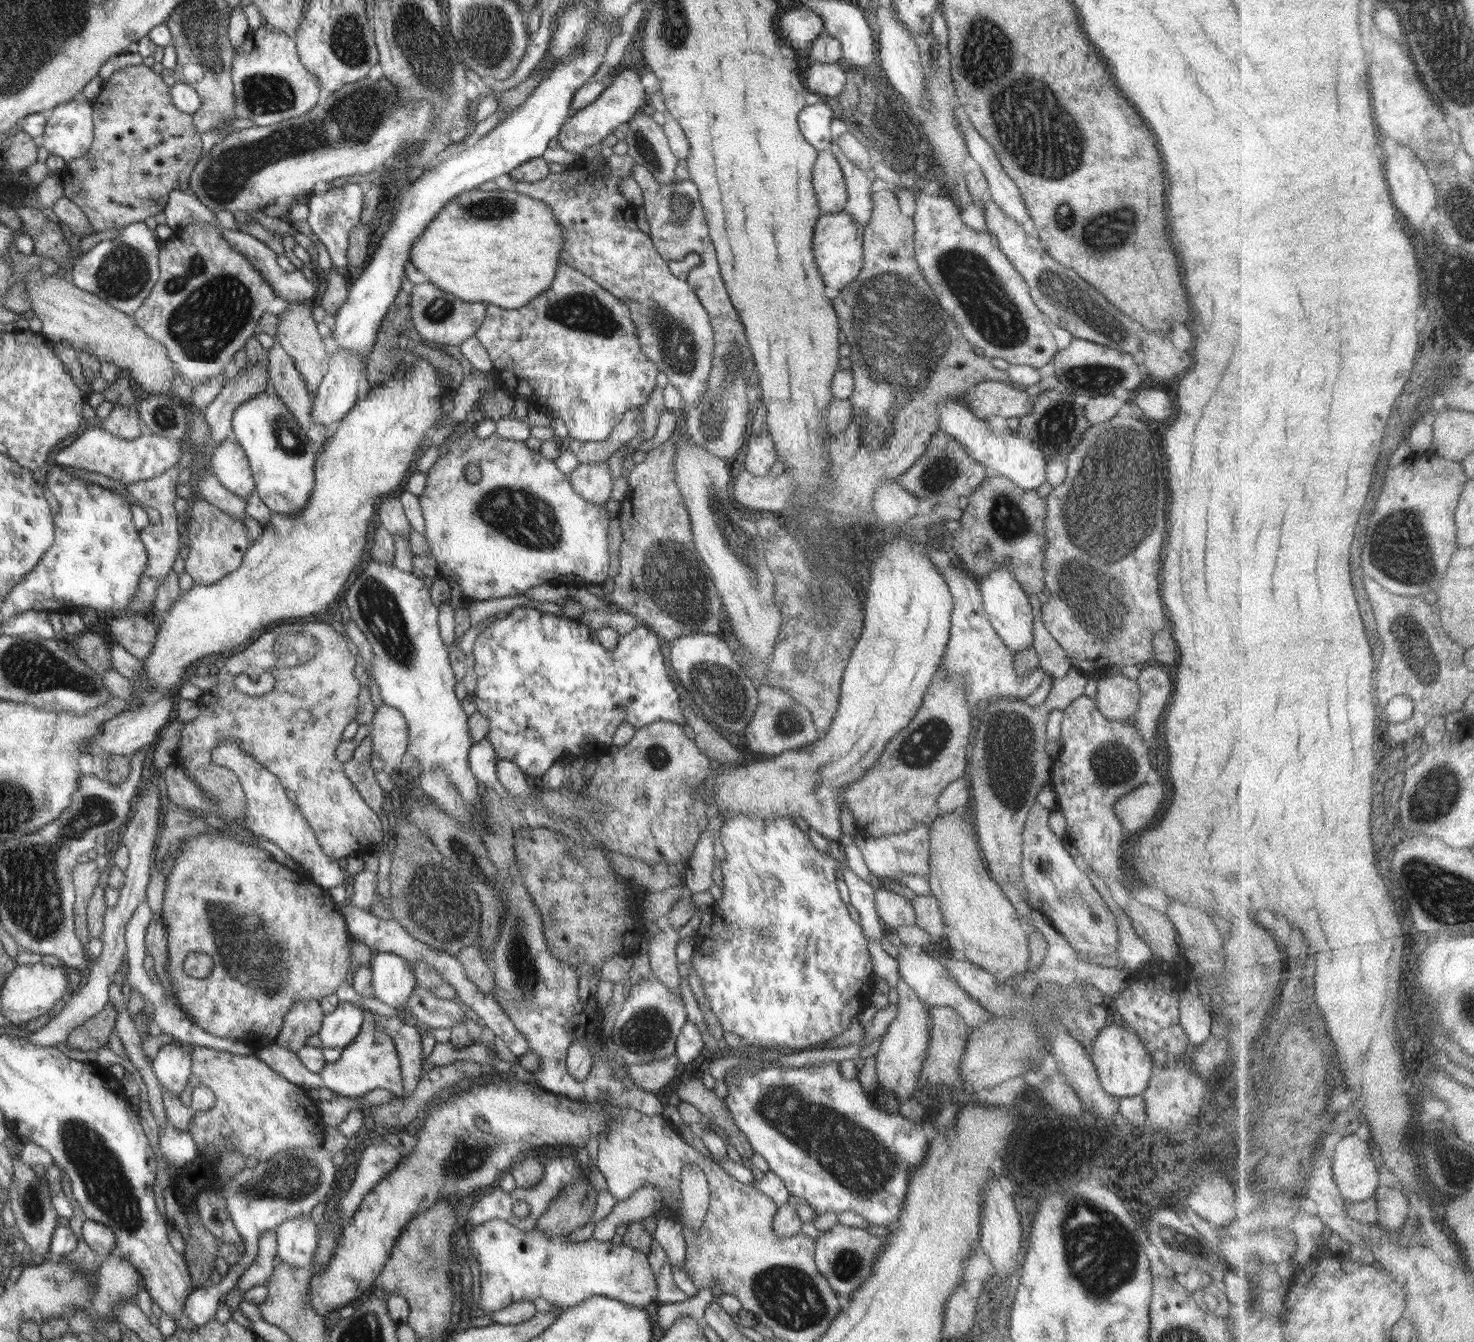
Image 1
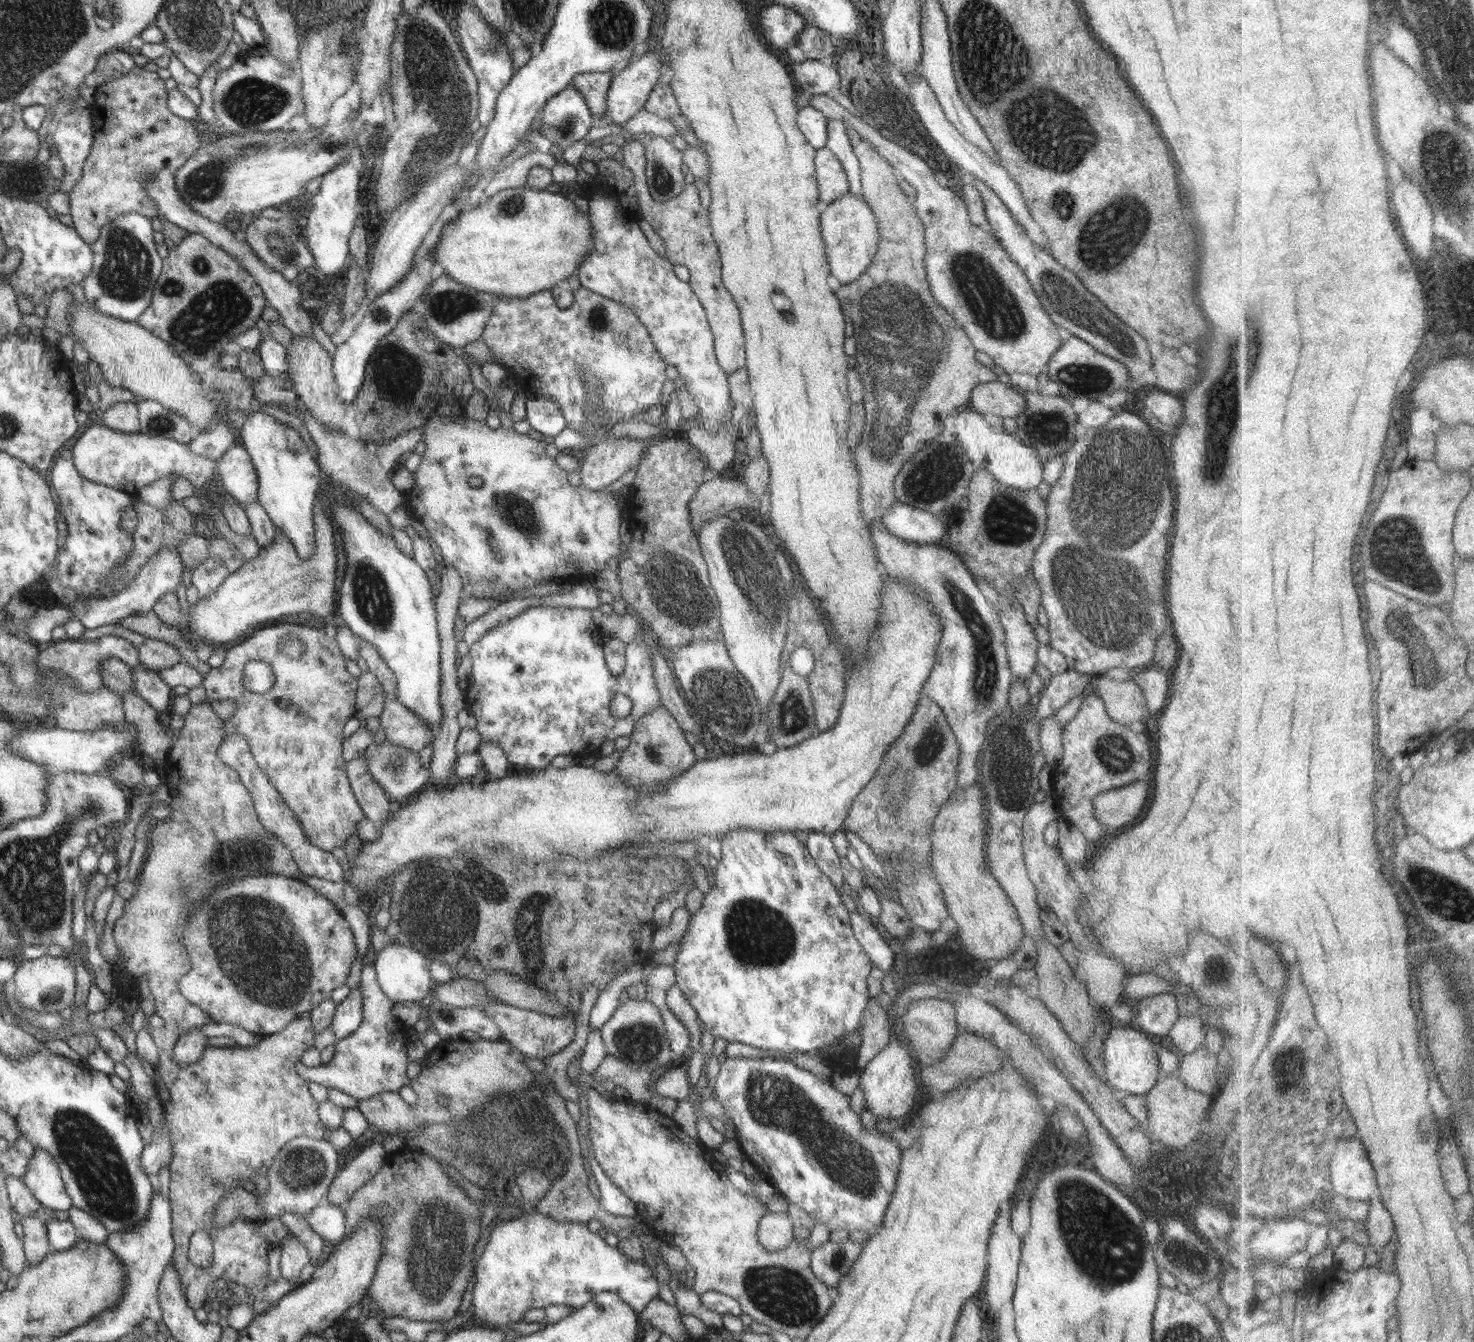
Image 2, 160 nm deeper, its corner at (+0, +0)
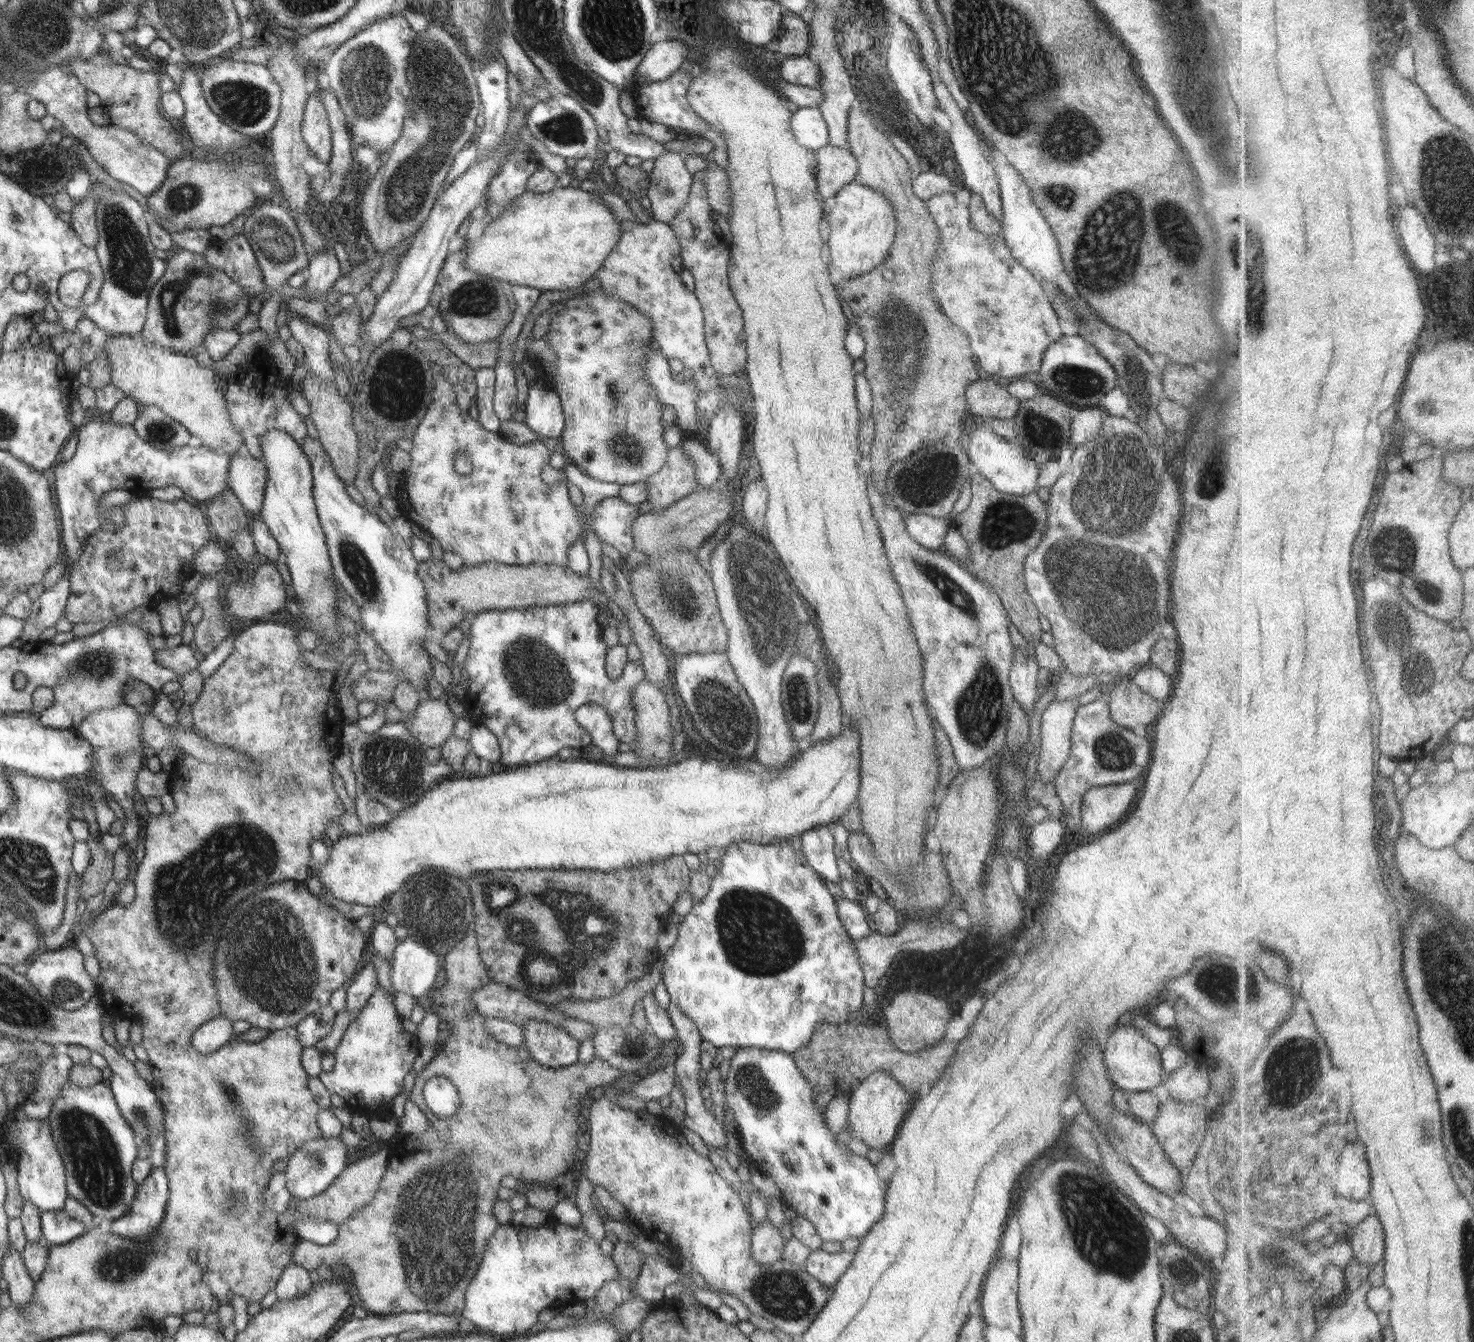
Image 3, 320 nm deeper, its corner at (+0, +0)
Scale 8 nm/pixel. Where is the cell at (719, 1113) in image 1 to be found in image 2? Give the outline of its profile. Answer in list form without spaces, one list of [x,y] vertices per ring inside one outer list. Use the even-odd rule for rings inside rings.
[[[679,1066],[675,1069],[666,1067],[658,1074],[652,1085],[657,1098],[666,1096],[666,1098],[674,1098],[677,1101],[686,1101],[695,1097],[687,1081],[687,1070]]]

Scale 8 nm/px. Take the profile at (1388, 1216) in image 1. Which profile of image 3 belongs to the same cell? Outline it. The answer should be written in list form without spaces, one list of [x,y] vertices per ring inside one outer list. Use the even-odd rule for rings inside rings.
[[[1378,1214],[1354,1228],[1352,1244],[1355,1259],[1363,1265],[1374,1268],[1385,1260],[1387,1253],[1387,1232]]]

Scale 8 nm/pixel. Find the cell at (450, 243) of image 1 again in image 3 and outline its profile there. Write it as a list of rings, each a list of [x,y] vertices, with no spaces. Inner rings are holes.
[[[557,186],[544,194],[526,191],[492,218],[482,236],[476,235],[478,239],[466,243],[465,263],[469,269],[500,279],[504,284],[530,286],[542,292],[572,290],[597,275],[620,237],[621,221],[596,192],[591,193],[580,187],[570,186],[562,188]]]

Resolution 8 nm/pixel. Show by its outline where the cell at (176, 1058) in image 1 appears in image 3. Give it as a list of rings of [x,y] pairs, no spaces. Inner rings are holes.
[[[222,1015],[206,1022],[193,1036],[194,1050],[202,1054],[210,1054],[225,1046],[236,1036],[235,1031],[232,1030],[232,1022]]]

